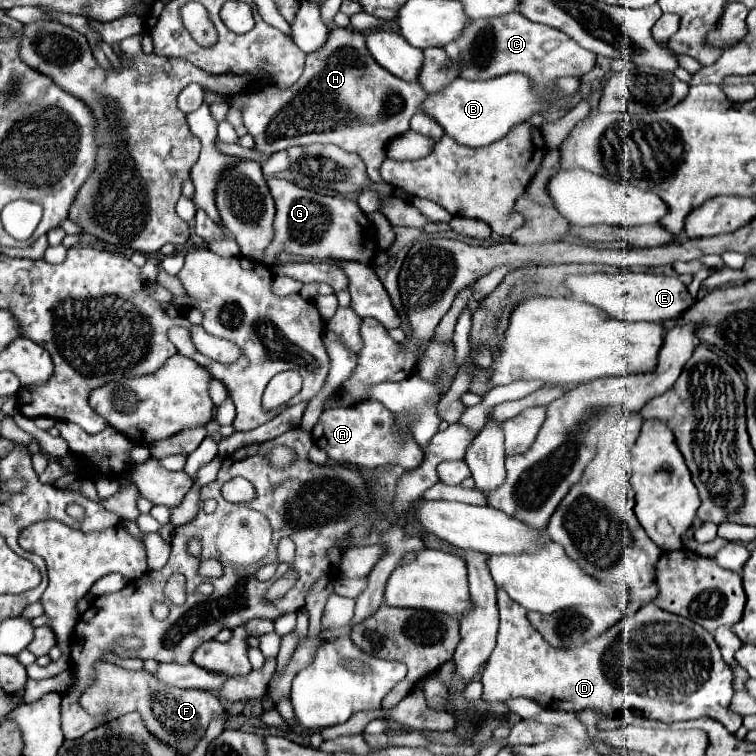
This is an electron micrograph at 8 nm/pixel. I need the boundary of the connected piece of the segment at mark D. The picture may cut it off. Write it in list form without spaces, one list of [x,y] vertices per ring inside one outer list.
[[[497,589],[497,607],[501,621],[497,645],[481,677],[481,699],[485,701],[529,697],[545,709],[561,709],[565,723],[555,726],[563,727],[577,739],[588,739],[586,726],[583,727],[578,717],[585,709],[601,711],[611,717],[623,711],[635,711],[641,717],[659,719],[663,723],[711,717],[729,733],[741,727],[743,717],[729,709],[735,695],[733,669],[723,661],[713,635],[691,619],[645,603],[637,613],[623,617],[609,631],[599,635],[599,639],[575,647],[575,651],[555,651],[555,647],[531,627],[527,611],[509,599],[503,589]]]

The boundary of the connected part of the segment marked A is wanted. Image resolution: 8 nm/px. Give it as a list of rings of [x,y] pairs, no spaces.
[[[365,399],[351,407],[325,409],[319,423],[311,431],[315,445],[327,451],[329,459],[341,465],[357,465],[363,469],[399,463],[407,471],[415,471],[423,463],[423,451],[415,443],[413,435],[401,431],[395,425],[395,415],[379,401]]]

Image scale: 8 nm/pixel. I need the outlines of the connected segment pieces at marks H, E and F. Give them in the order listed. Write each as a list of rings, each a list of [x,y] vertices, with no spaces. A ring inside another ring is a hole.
[[[341,27],[331,29],[323,51],[307,55],[299,81],[287,89],[279,89],[279,95],[246,92],[234,95],[230,106],[241,109],[243,123],[255,137],[259,151],[273,155],[293,145],[333,143],[349,153],[357,153],[367,165],[367,177],[371,181],[383,181],[379,167],[385,159],[385,147],[391,139],[409,131],[411,115],[427,99],[419,83],[397,79],[373,61],[363,33]],[[391,95],[397,95],[397,99],[387,99]]]
[[[623,271],[617,275],[591,273],[591,275],[571,275],[565,279],[565,287],[579,299],[603,309],[615,319],[625,321],[675,321],[679,319],[695,299],[677,277]]]
[[[105,661],[95,663],[95,679],[83,691],[81,705],[95,719],[99,719],[101,725],[111,723],[125,713],[137,711],[151,735],[183,753],[191,753],[203,739],[209,723],[225,715],[225,709],[213,691],[165,687],[165,683],[159,683],[147,671],[127,671]]]

